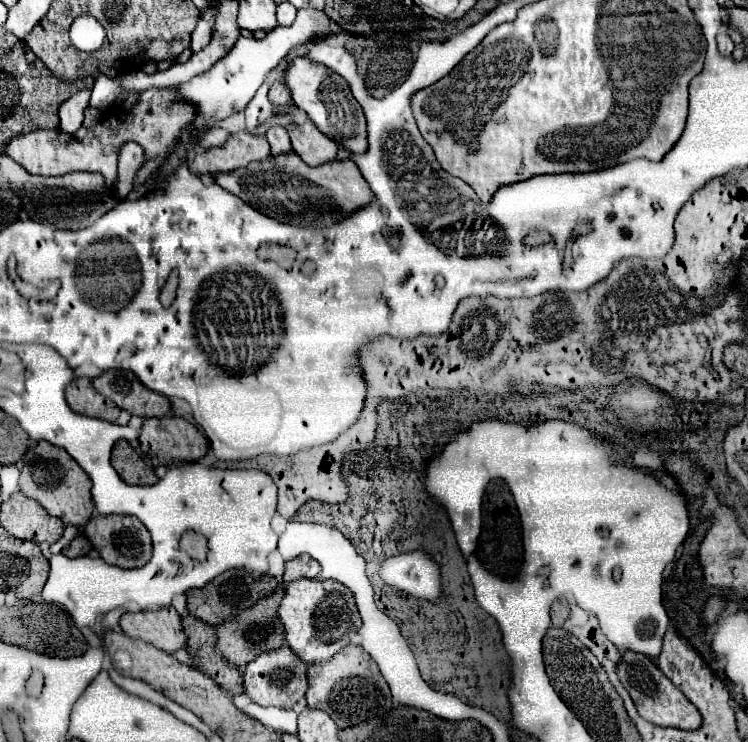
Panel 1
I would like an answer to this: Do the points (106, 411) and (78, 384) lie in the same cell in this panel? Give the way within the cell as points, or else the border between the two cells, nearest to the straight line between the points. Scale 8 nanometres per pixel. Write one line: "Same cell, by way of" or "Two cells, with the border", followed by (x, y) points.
Same cell, by way of (82, 388)

